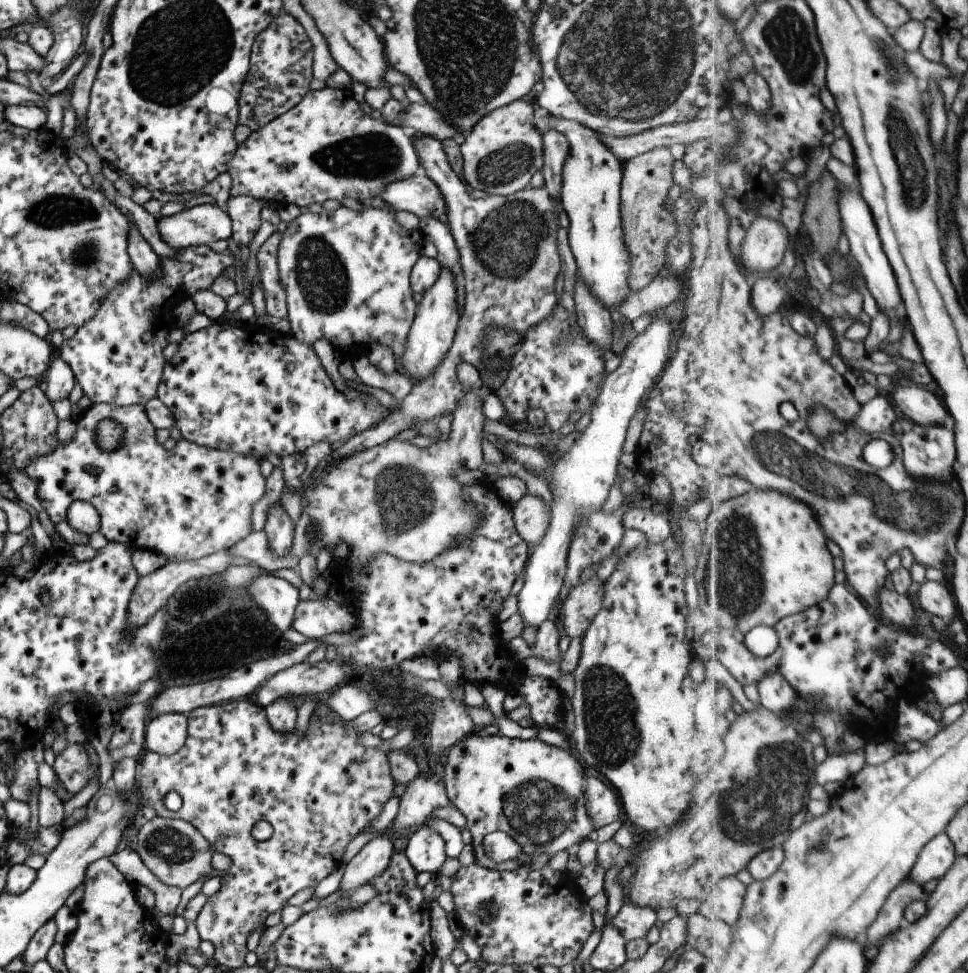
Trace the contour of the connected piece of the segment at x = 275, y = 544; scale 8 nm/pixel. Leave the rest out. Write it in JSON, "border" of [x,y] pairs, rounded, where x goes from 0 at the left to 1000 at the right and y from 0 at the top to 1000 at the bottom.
{"border":[[[288,515],[280,518],[276,523],[276,530],[271,545],[276,552],[276,557],[278,557],[276,559],[278,565],[284,571],[296,572],[304,549],[304,540]]]}

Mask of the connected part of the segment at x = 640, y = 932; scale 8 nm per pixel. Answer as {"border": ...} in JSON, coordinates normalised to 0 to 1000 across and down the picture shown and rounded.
{"border":[[[649,926],[644,928],[631,946],[631,954],[643,960],[647,968],[666,964],[675,950],[680,951],[676,934],[656,931]]]}

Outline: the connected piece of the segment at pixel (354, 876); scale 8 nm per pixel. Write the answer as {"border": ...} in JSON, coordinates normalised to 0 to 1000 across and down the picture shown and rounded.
{"border":[[[387,857],[355,890],[349,915],[358,917],[373,909],[381,909],[401,891],[406,869],[399,857]]]}

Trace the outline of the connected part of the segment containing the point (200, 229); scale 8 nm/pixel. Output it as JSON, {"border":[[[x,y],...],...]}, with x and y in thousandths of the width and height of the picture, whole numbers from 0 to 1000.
{"border":[[[218,210],[201,211],[176,222],[160,222],[164,245],[181,257],[216,253],[239,244],[239,227],[233,218]]]}

